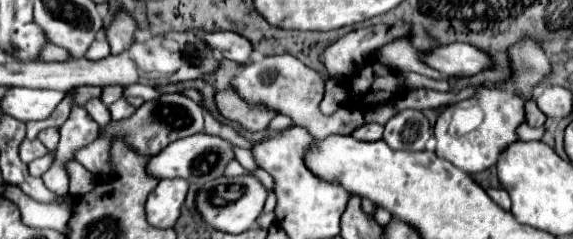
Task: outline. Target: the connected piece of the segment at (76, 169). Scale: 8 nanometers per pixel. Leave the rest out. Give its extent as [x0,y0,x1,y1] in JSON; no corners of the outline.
[67,161,95,195]

